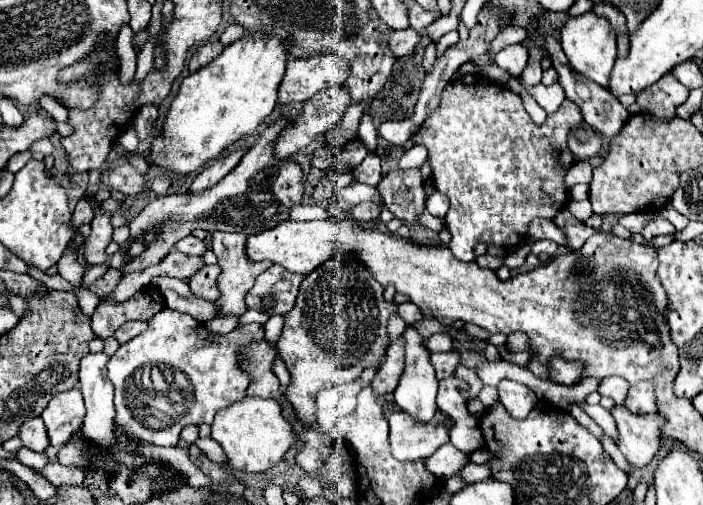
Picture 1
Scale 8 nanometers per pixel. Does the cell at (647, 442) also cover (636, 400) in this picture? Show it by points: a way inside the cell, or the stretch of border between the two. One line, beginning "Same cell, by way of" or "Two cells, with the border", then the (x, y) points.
Two cells, with the border (623, 406), (626, 410), (629, 410), (629, 413), (635, 414), (637, 415), (637, 417), (645, 417), (647, 415), (657, 413)

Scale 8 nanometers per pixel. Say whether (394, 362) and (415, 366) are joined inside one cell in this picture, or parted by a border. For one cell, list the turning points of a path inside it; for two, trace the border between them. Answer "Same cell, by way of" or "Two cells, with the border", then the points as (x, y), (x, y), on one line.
Two cells, with the border (391, 397), (394, 393), (394, 390), (396, 390), (396, 388), (399, 386), (400, 378), (403, 377), (405, 368), (406, 341), (403, 335)

